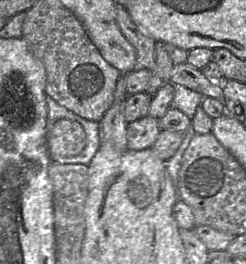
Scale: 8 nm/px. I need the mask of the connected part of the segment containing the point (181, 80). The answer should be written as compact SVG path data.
M188 63L175 64L170 72L170 83L181 85L187 89L198 92L223 102L224 93L222 83L209 81L201 72Z

